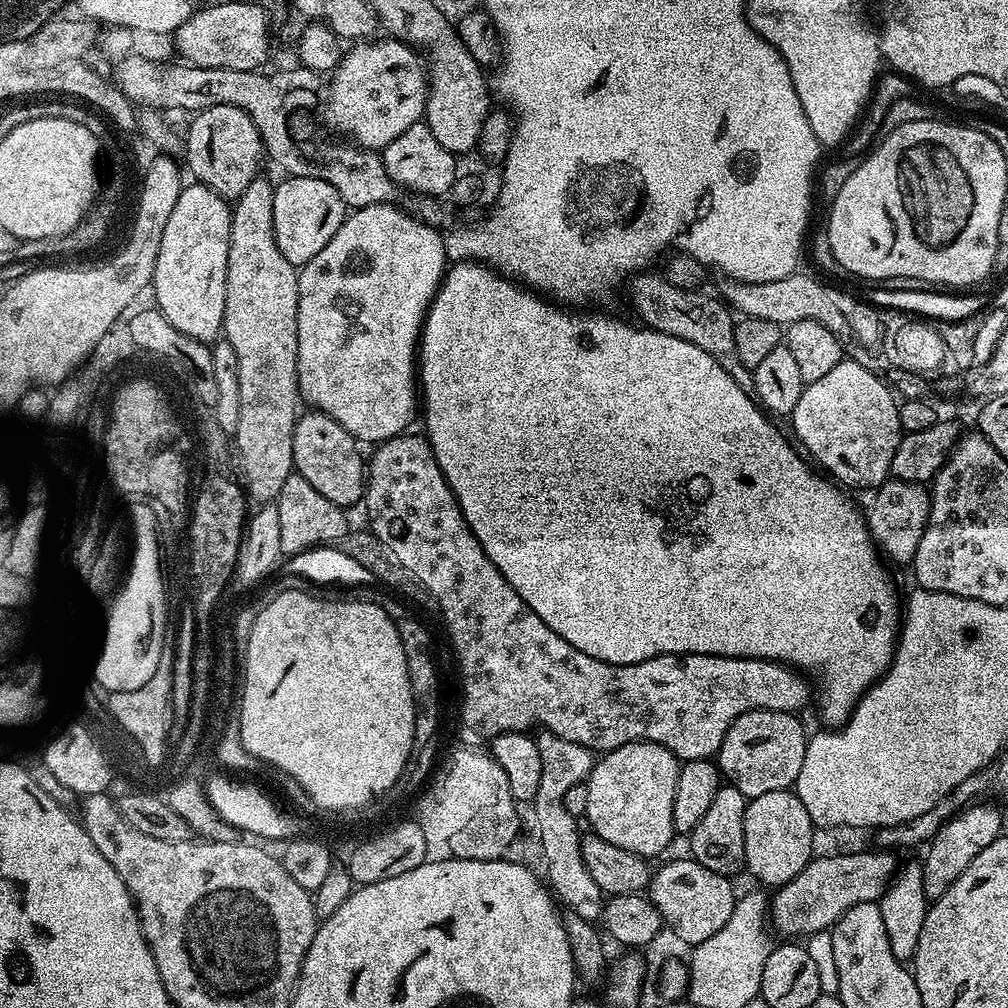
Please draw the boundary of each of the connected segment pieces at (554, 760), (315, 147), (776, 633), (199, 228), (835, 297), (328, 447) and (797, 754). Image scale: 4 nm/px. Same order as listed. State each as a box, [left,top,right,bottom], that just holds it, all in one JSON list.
[[530,731,606,922],[115,54,398,209],[418,262,902,726],[150,182,232,342],[718,270,883,366],[293,410,366,509],[718,708,808,798]]

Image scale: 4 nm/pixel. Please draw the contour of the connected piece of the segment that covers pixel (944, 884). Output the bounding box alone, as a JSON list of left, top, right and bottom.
[922,802,1002,902]

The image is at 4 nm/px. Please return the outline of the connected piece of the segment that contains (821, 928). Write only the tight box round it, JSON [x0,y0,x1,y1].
[770,851,896,938]

